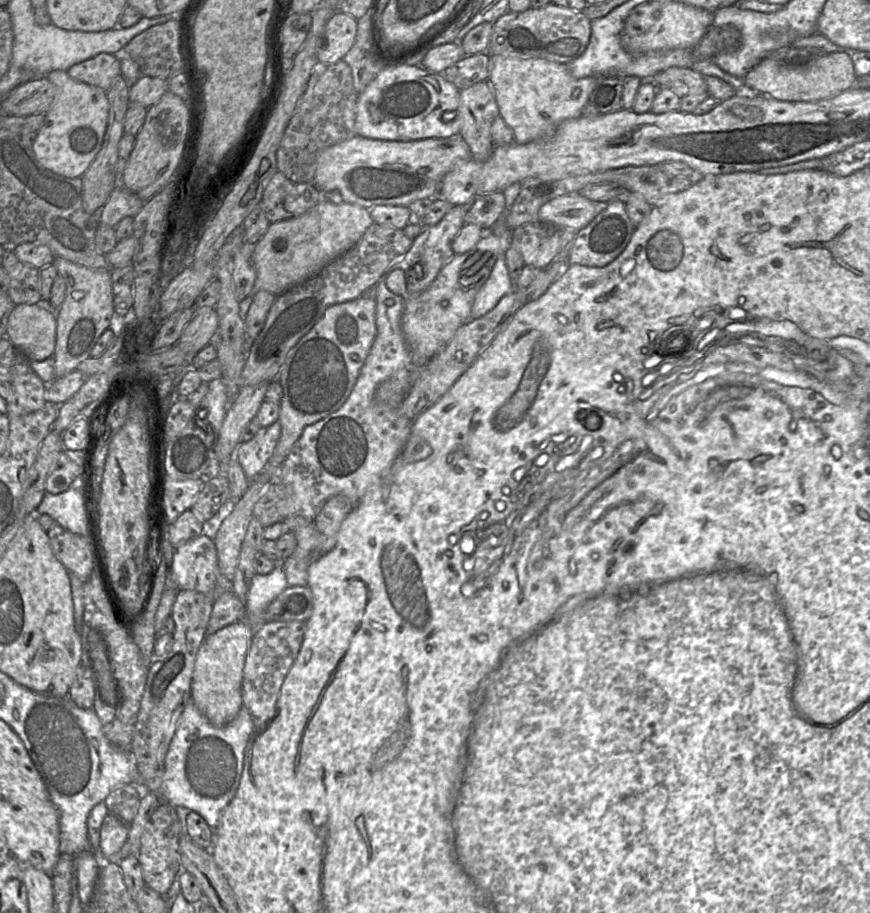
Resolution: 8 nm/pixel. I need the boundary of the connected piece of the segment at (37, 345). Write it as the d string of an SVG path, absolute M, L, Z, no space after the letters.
M19 304L8 312L6 337L28 360L52 357L56 343L55 312L37 304Z

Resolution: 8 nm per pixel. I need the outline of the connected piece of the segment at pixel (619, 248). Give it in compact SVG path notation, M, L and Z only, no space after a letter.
M623 197L614 199L607 203L606 208L601 211L586 227L579 230L571 247L568 265L578 264L590 267L604 267L616 259L627 247L635 226L629 219Z

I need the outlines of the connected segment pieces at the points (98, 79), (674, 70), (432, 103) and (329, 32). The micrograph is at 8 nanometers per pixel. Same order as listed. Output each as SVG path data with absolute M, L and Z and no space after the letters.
M99 53L93 58L74 64L67 70L74 80L108 90L113 79L121 75L120 61L109 53Z
M670 67L644 81L651 81L656 89L671 90L680 98L708 92L703 75L690 68Z
M398 63L379 72L357 99L356 135L370 139L408 142L427 138L447 138L459 134L460 90L440 73L423 66Z
M336 11L327 21L318 61L336 63L344 58L354 44L357 34L357 20L341 11Z

